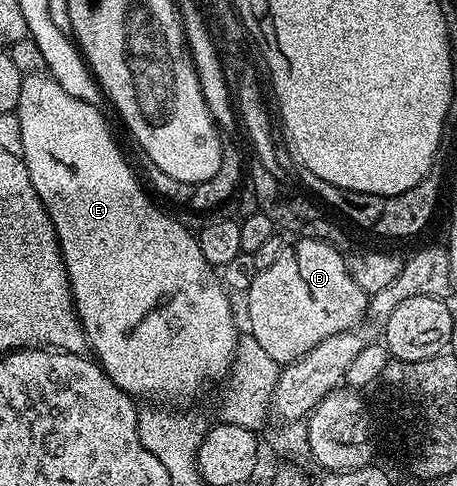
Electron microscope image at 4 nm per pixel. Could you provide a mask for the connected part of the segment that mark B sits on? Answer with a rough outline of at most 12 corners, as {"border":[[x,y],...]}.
{"border":[[299,237],[245,290],[280,364],[353,330],[368,295],[343,251]]}

